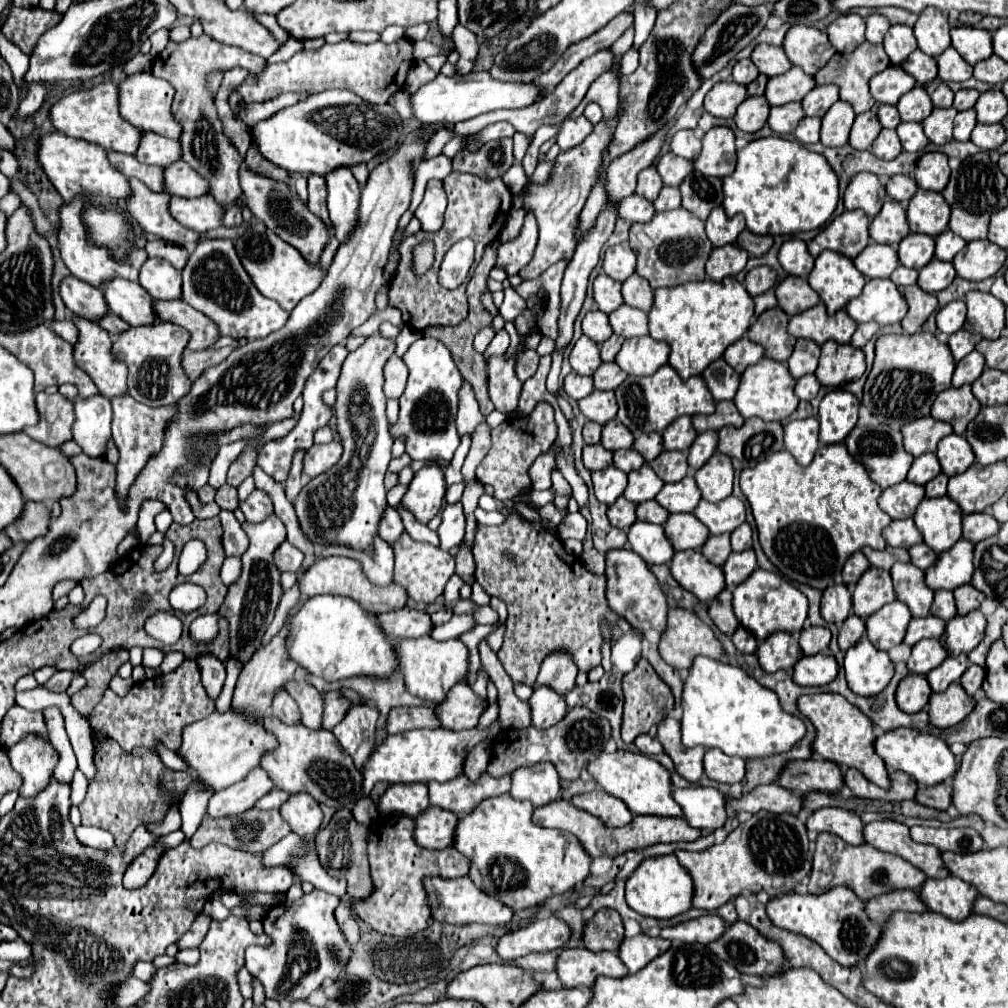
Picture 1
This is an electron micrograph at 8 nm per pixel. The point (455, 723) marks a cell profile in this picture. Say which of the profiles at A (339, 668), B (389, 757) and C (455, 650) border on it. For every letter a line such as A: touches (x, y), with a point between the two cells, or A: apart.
A: apart
B: touches (456, 730)
C: touches (447, 692)

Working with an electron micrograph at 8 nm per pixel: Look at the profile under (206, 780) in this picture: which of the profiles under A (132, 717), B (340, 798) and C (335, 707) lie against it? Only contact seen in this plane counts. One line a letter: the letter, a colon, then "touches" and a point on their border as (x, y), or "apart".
A: touches (190, 723)
B: touches (275, 739)
C: apart

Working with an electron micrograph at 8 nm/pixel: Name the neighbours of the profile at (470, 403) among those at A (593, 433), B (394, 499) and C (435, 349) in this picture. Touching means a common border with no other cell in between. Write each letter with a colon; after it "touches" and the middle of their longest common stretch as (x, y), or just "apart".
A: apart
B: apart
C: touches (457, 409)

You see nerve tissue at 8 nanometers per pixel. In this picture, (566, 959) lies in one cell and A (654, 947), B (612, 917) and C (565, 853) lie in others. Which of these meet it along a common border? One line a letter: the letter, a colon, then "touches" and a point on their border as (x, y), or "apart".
A: touches (622, 962)
B: touches (598, 950)
C: apart

